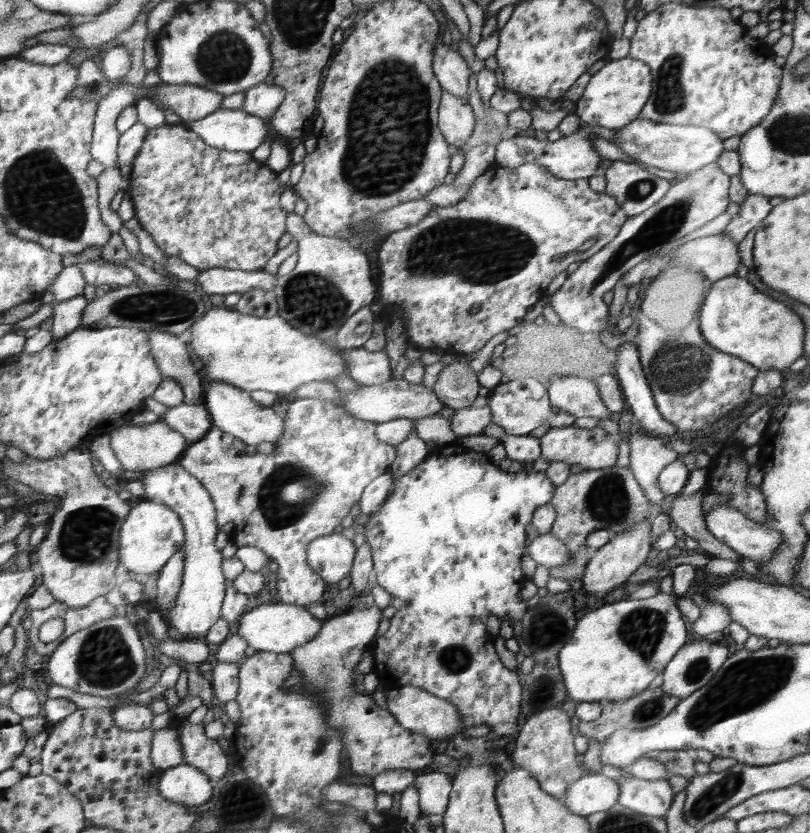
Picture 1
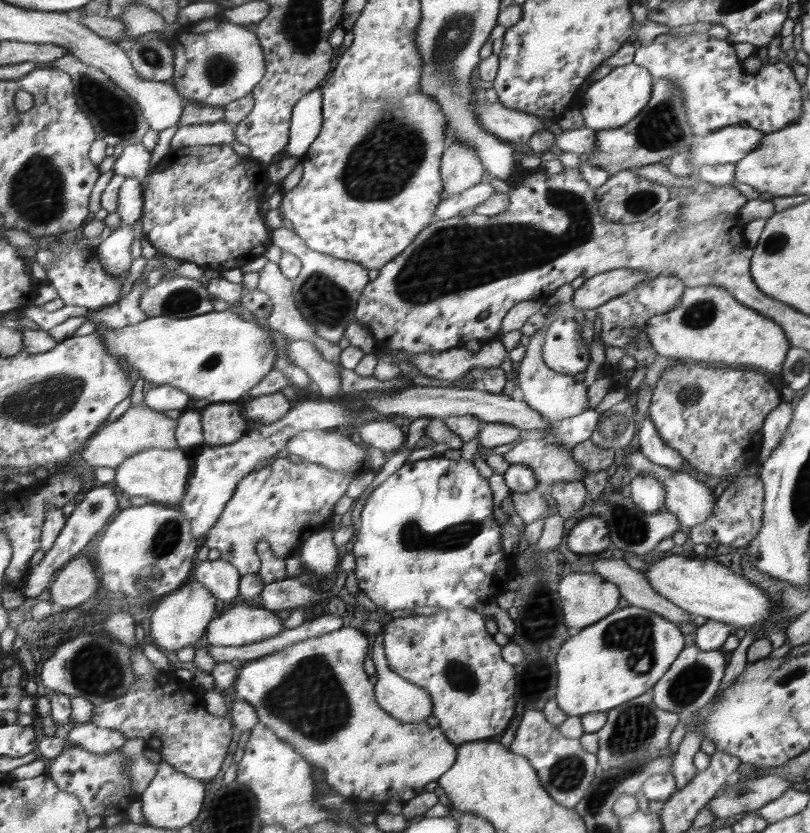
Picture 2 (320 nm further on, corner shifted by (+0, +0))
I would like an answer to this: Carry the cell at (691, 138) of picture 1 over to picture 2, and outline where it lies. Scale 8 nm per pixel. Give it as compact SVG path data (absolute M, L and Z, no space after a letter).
M733 125L714 131L708 134L708 137L698 137L697 142L688 148L691 153L689 164L693 166L696 172L702 165L719 165L724 163L736 163L742 158L750 154L755 148L758 148L762 143L764 133L746 126Z

